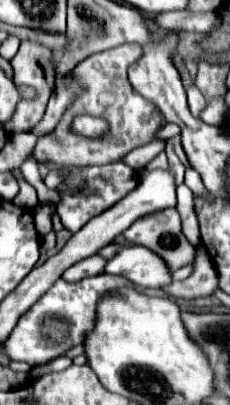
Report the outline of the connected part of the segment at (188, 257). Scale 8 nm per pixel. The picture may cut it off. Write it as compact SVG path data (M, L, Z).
M163 209L137 219L123 237L133 245L143 245L157 253L171 273L195 261L195 247L181 231L181 217L177 209Z

